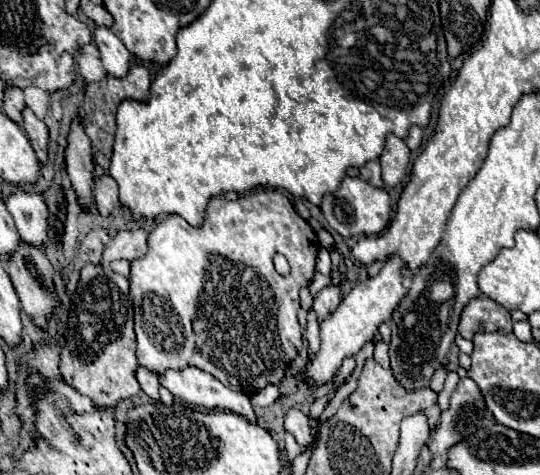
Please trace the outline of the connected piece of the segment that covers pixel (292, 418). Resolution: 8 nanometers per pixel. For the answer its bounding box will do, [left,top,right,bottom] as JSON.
[283,408,311,446]

